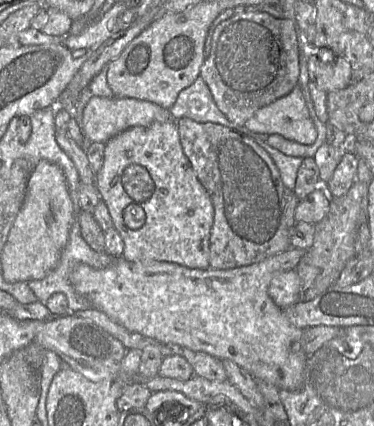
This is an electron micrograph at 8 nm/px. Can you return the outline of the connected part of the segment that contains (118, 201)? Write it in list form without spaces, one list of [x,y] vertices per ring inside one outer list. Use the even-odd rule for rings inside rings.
[[[176,121],[132,127],[110,139],[94,184],[123,239],[124,259],[170,262],[190,269],[210,267],[214,207],[183,151]]]

